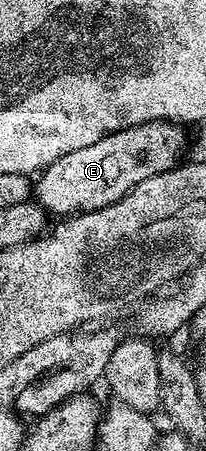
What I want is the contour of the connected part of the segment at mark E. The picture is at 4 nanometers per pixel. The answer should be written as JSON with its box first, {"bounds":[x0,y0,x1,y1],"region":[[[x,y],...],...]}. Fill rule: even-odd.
{"bounds":[35,123,186,217],"region":[[[144,123],[105,135],[87,149],[75,149],[67,157],[59,157],[35,179],[35,202],[50,216],[72,217],[95,209],[103,209],[119,201],[139,181],[167,173],[178,166],[181,150],[186,150],[186,128],[176,123]]]}

